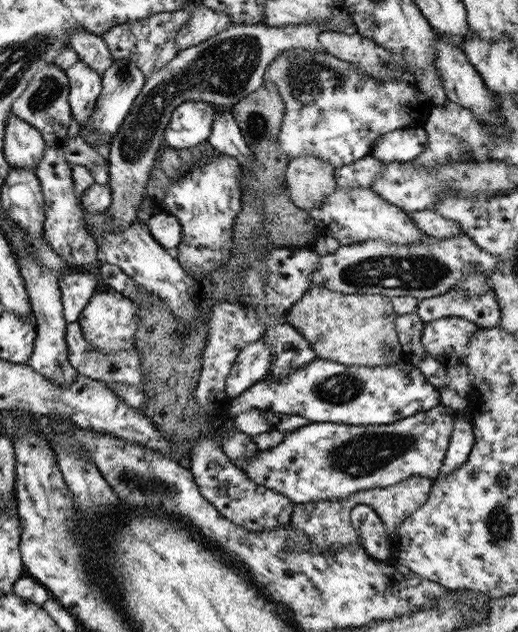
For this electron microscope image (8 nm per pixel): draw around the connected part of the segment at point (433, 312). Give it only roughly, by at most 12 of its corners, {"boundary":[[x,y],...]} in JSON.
{"boundary":[[490,282],[488,293],[450,290],[421,299],[424,326],[456,316],[479,327],[496,327],[502,309]]}

